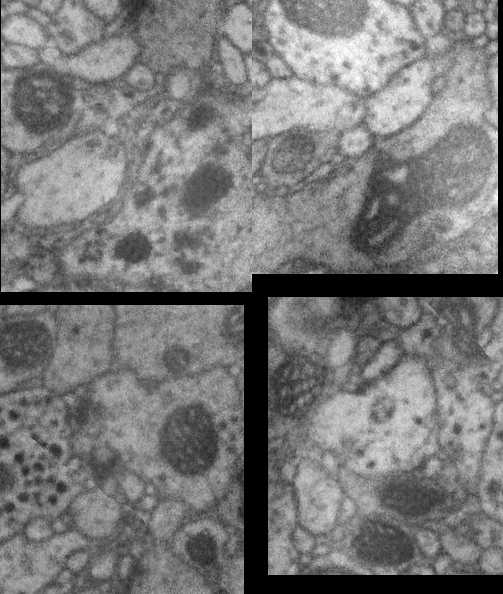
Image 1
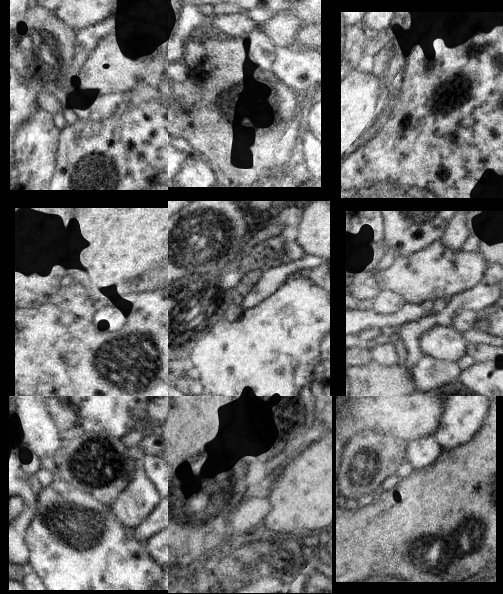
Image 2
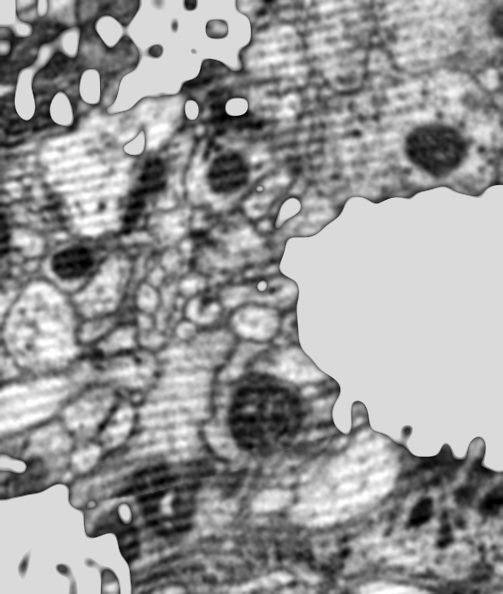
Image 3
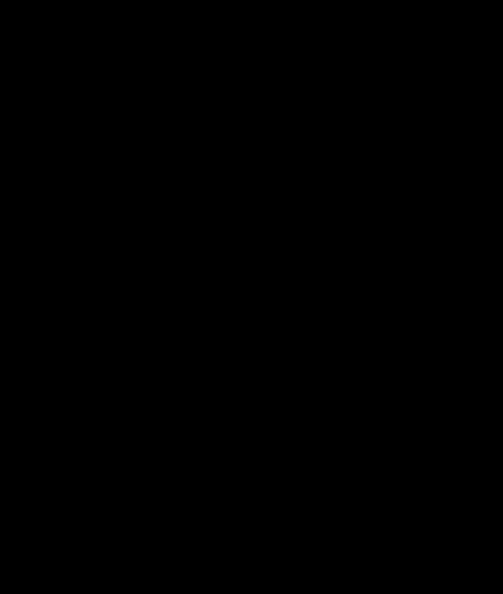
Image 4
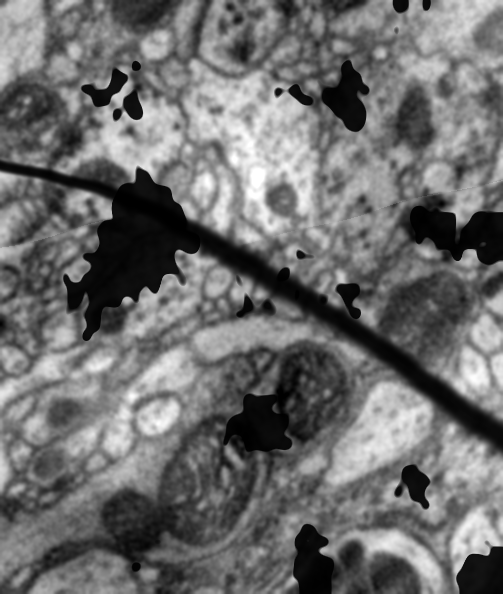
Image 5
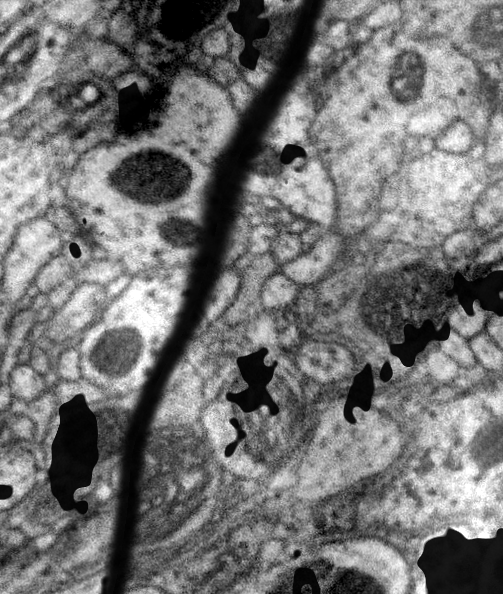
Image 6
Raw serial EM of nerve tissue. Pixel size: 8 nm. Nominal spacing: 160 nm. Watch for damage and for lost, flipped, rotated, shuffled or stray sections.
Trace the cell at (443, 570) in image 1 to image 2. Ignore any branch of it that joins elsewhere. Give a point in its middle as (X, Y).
(351, 321)

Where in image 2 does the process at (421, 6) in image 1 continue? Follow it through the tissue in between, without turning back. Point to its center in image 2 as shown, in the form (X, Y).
(166, 546)

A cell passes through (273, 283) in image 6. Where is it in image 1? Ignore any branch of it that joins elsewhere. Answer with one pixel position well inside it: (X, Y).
(17, 29)

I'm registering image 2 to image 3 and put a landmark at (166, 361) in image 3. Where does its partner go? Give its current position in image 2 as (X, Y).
(363, 378)

